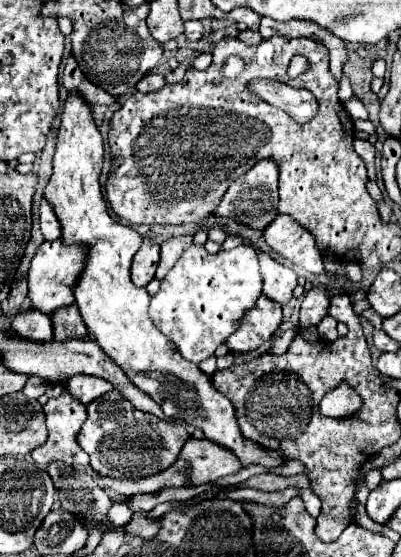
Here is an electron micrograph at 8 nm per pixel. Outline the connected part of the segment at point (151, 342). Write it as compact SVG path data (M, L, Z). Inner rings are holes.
M70 92L58 130L54 174L44 188L44 198L52 204L54 214L62 224L62 242L66 242L66 246L78 244L86 248L86 260L74 286L74 298L88 332L124 370L134 386L150 394L160 404L178 406L178 416L170 418L204 430L206 438L230 448L244 466L262 464L274 468L284 464L278 452L264 450L258 444L244 440L232 402L210 384L210 378L196 364L182 358L176 346L172 346L170 340L154 328L148 316L150 296L146 288L134 286L130 278L130 264L142 244L142 236L110 218L100 188L102 162L104 146L92 118L92 110L76 92Z

